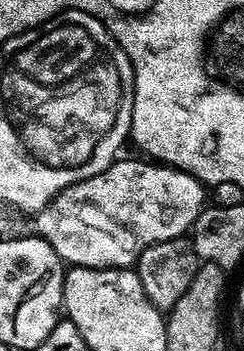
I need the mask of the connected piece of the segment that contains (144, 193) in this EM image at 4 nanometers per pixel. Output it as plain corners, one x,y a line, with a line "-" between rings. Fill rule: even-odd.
119,158
113,161
103,172
99,173
99,175
93,175
89,179
83,179
78,183
73,183
71,186
65,187
44,210
36,213
34,219
36,220
36,228
34,228
36,233
55,249
64,263
79,268
129,268
136,263
138,257
141,256
143,250
145,250
147,246
154,245
155,242
180,239
192,229
199,214
204,211
207,202
205,201
205,192
207,192
207,190
204,184
189,172
180,171
178,168
172,168
160,162
154,162
143,158
137,159
141,160
124,160
124,158

